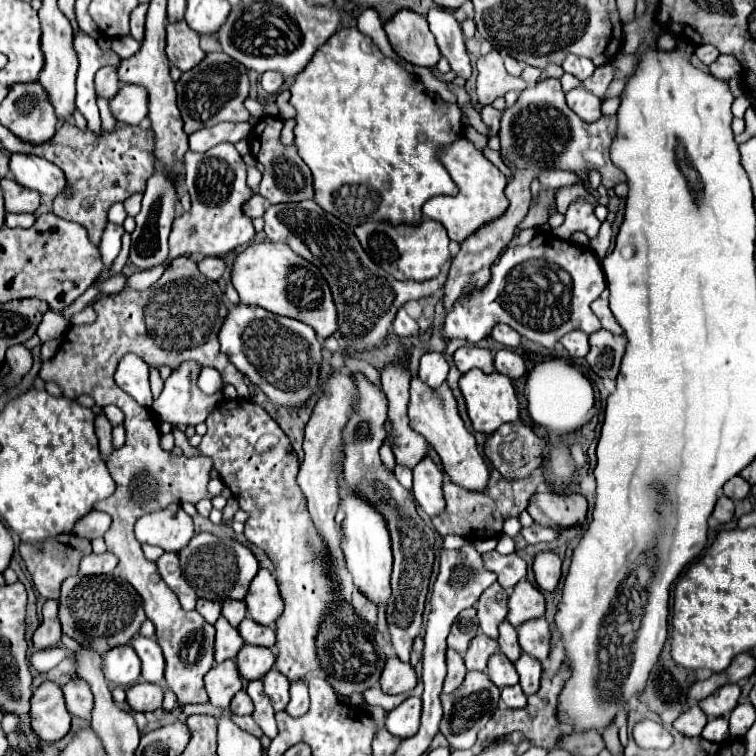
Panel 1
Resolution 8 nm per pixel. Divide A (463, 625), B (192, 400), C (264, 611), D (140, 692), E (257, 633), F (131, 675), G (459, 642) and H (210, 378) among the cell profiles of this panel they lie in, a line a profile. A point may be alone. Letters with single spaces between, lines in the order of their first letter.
A G
B
C
D
E
F
H

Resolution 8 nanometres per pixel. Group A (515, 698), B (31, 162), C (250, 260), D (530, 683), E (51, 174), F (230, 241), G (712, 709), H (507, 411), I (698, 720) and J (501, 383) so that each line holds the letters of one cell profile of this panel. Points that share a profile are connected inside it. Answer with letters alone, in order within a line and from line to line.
A
B E
C
D
F
G
H J
I

